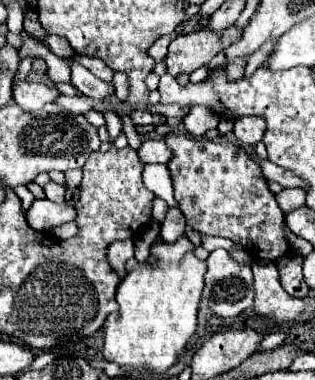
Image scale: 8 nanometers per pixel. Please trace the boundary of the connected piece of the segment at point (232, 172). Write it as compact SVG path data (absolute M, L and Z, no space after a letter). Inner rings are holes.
M185 135L165 137L175 157L167 165L175 199L183 211L187 225L207 235L219 235L245 247L253 259L277 263L291 251L285 239L285 219L275 195L267 189L261 169L247 157L247 151L229 141L207 141Z

